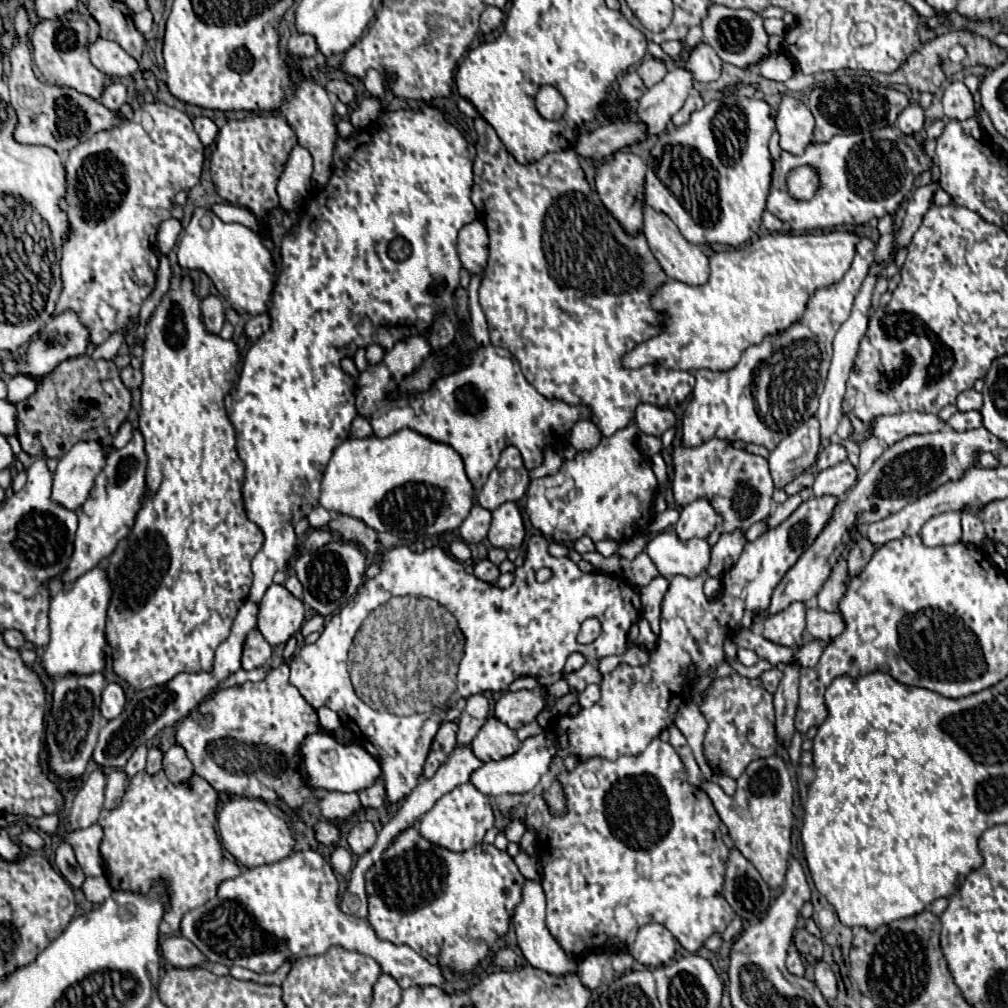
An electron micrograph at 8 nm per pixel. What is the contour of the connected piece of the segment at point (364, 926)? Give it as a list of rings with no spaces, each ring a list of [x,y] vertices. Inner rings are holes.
[[[314,850],[294,852],[280,862],[250,868],[242,872],[238,878],[222,882],[216,896],[220,902],[216,902],[216,898],[208,900],[208,904],[188,912],[180,924],[182,936],[188,938],[210,962],[218,962],[226,966],[242,966],[254,972],[276,972],[288,960],[324,954],[330,946],[344,946],[348,950],[356,950],[372,956],[382,966],[382,972],[390,974],[400,984],[400,988],[440,986],[444,982],[440,968],[424,960],[418,952],[414,952],[408,946],[396,946],[388,940],[380,940],[366,920],[346,916],[340,910],[336,872],[330,866],[330,862]]]

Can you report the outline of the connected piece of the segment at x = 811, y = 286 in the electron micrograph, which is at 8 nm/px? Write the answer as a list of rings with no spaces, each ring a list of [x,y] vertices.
[[[832,230],[832,232],[824,232],[824,234],[798,234],[798,236],[794,236],[794,234],[768,234],[764,238],[754,240],[746,248],[730,250],[730,252],[716,252],[714,256],[710,256],[710,280],[708,280],[708,284],[704,284],[704,286],[688,286],[684,282],[678,282],[678,280],[668,280],[662,288],[658,288],[656,296],[652,298],[652,306],[656,310],[666,312],[666,328],[664,328],[664,332],[660,336],[648,340],[648,342],[642,342],[632,352],[628,352],[628,356],[624,356],[624,366],[642,368],[646,364],[660,364],[660,366],[666,366],[666,368],[672,368],[672,370],[700,370],[700,368],[730,370],[730,368],[734,368],[746,348],[750,348],[754,344],[760,344],[770,334],[782,334],[792,324],[796,324],[802,318],[802,314],[806,312],[806,304],[808,304],[810,296],[818,288],[832,286],[832,282],[840,282],[844,278],[844,274],[848,272],[848,268],[850,268],[850,264],[854,260],[854,254],[856,254],[854,250],[856,250],[858,242],[860,242],[860,236],[854,234],[854,232],[848,232],[848,230]]]

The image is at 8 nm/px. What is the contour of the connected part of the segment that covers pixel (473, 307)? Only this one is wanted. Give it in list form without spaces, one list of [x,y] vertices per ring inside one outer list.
[[[474,276],[470,280],[470,333],[475,342],[480,347],[486,347],[490,344],[490,334],[488,334],[488,324],[486,324],[486,316],[478,304],[478,286],[480,286],[480,278],[482,276]]]

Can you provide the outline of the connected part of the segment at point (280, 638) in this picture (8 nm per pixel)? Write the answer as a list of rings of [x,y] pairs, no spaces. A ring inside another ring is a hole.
[[[272,584],[260,602],[258,630],[270,646],[286,644],[288,638],[302,628],[304,614],[306,608],[298,598],[294,598],[284,586]]]

